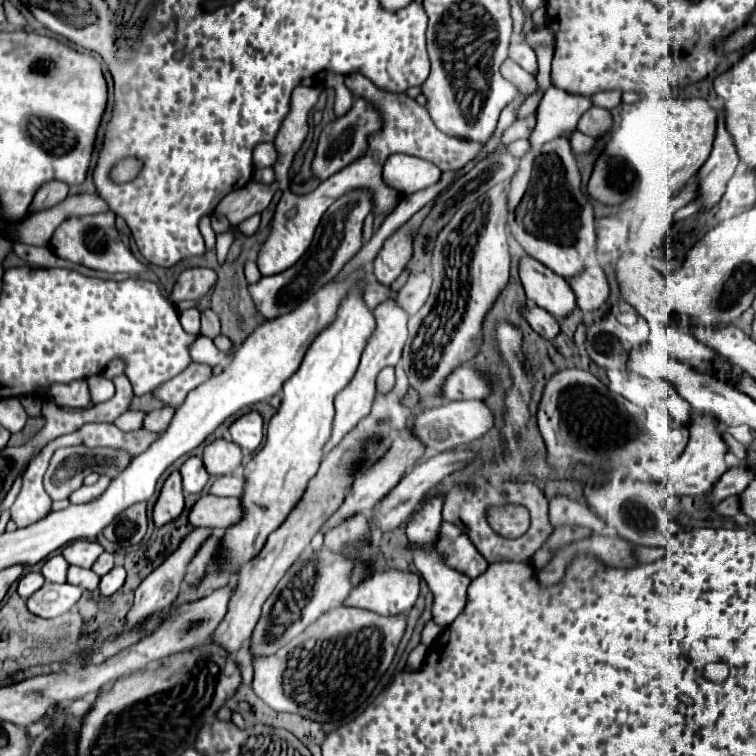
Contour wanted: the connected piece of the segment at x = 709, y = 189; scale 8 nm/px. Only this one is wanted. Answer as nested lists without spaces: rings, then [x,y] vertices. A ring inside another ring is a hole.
[[[719,113],[717,121],[717,137],[713,143],[713,151],[707,163],[699,169],[699,197],[703,199],[703,207],[713,207],[725,193],[727,181],[733,177],[735,167],[739,163],[737,149],[733,147],[733,137],[725,127],[725,115]]]

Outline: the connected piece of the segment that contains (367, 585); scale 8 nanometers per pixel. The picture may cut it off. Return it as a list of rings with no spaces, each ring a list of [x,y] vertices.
[[[387,569],[383,573],[373,573],[367,581],[359,583],[345,605],[361,607],[373,611],[377,615],[401,615],[415,607],[419,597],[419,575],[417,573],[401,573],[395,569]]]

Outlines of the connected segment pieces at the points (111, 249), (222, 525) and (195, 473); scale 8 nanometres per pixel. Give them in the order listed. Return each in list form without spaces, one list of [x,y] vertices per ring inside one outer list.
[[[101,213],[101,215],[89,215],[89,217],[77,217],[65,221],[51,237],[51,249],[57,257],[67,259],[71,263],[85,265],[95,271],[105,273],[129,273],[129,275],[141,275],[147,269],[141,261],[135,259],[135,255],[123,245],[117,229],[115,229],[115,213]]]
[[[201,495],[189,513],[189,521],[195,527],[207,529],[227,529],[241,521],[245,515],[243,503],[237,497],[217,497]]]
[[[189,457],[183,463],[181,477],[183,477],[183,489],[187,493],[195,493],[195,495],[199,495],[203,491],[203,487],[207,485],[207,479],[209,479],[207,469],[199,457]]]

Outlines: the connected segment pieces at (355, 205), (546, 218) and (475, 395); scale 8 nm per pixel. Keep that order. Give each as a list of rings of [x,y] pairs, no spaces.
[[[351,191],[345,197],[337,199],[327,213],[323,215],[315,239],[311,243],[311,247],[307,249],[307,253],[299,259],[299,263],[295,263],[293,267],[289,267],[283,273],[277,273],[273,277],[261,277],[257,283],[249,285],[249,295],[257,307],[257,311],[265,317],[265,319],[277,319],[283,313],[289,313],[293,309],[297,309],[305,299],[309,299],[313,293],[317,293],[321,287],[325,287],[329,281],[333,281],[333,277],[341,271],[341,267],[361,249],[363,241],[361,241],[361,229],[363,229],[363,221],[371,211],[371,193],[369,191]]]
[[[557,137],[521,157],[509,189],[507,223],[511,235],[529,257],[535,257],[563,279],[581,275],[587,265],[585,259],[595,253],[597,245],[593,207],[589,197],[581,193],[579,185],[581,177],[569,139]]]
[[[457,367],[451,375],[445,377],[441,385],[441,397],[447,401],[453,399],[485,399],[489,393],[487,381],[471,367]]]

